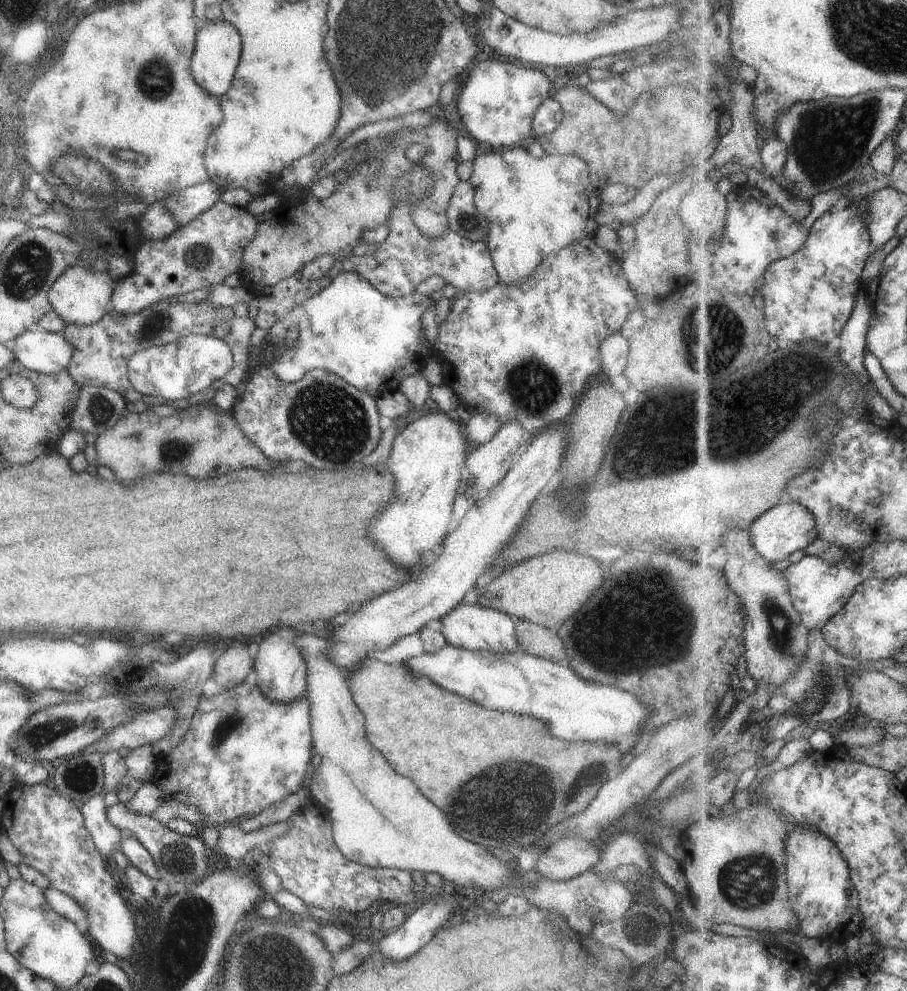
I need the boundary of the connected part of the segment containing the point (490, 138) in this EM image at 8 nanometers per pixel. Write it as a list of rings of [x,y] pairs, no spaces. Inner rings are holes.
[[[503,59],[501,62],[497,60],[487,60],[487,62],[477,62],[473,68],[469,68],[465,71],[467,74],[463,74],[457,85],[457,112],[459,112],[459,122],[462,122],[465,126],[465,130],[470,134],[473,140],[477,140],[478,143],[483,143],[491,146],[493,150],[505,150],[513,149],[515,147],[524,146],[529,140],[531,140],[531,120],[538,104],[541,104],[543,100],[548,99],[551,96],[550,82],[547,76],[539,67],[524,65],[517,63],[516,61],[510,61]]]

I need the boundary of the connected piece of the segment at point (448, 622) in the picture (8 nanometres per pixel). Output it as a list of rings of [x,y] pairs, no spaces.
[[[460,602],[451,608],[445,616],[442,616],[438,622],[445,642],[455,648],[485,650],[485,652],[493,652],[493,654],[519,650],[517,640],[515,640],[514,620],[503,612],[481,608],[477,603],[469,606]]]

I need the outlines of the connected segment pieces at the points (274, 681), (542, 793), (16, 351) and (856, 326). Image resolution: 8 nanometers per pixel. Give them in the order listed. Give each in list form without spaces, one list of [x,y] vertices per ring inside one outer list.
[[[276,630],[257,639],[259,648],[251,664],[251,672],[255,674],[255,686],[259,692],[273,702],[293,702],[301,698],[305,691],[305,662],[299,648],[290,639],[275,635]]]
[[[365,656],[356,667],[346,672],[346,686],[353,703],[363,716],[365,740],[375,750],[379,750],[379,754],[385,758],[385,762],[391,764],[393,772],[401,777],[409,778],[417,791],[421,792],[421,796],[425,796],[431,804],[437,806],[439,812],[443,812],[443,816],[447,818],[447,824],[451,826],[451,830],[455,834],[468,842],[477,843],[485,848],[503,848],[503,851],[506,851],[509,850],[509,846],[515,846],[515,849],[519,849],[534,844],[549,828],[553,828],[555,824],[559,824],[565,818],[571,818],[571,816],[579,814],[593,800],[597,790],[607,780],[613,779],[619,772],[619,761],[624,753],[617,746],[607,746],[603,742],[565,742],[565,740],[551,738],[551,734],[547,732],[547,728],[541,720],[535,720],[531,716],[527,718],[527,716],[519,714],[485,709],[483,706],[478,706],[469,700],[465,700],[465,698],[461,698],[461,696],[436,686],[431,680],[427,680],[423,676],[415,676],[405,663],[391,666],[391,664],[384,664],[381,660]]]
[[[34,328],[26,329],[6,345],[21,368],[47,375],[66,369],[73,354],[73,346],[62,336]]]
[[[865,289],[858,294],[857,298],[854,314],[851,314],[849,323],[839,336],[838,351],[841,358],[849,364],[849,368],[863,380],[863,384],[867,384],[866,375],[868,373],[864,366],[864,358],[867,352],[872,299],[867,296]]]

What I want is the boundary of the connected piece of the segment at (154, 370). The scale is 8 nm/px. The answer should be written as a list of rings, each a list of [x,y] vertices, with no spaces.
[[[185,334],[163,345],[154,345],[146,350],[131,354],[125,362],[126,378],[131,388],[144,396],[159,399],[163,403],[167,400],[189,399],[221,379],[232,366],[232,356],[225,342],[209,334]]]

